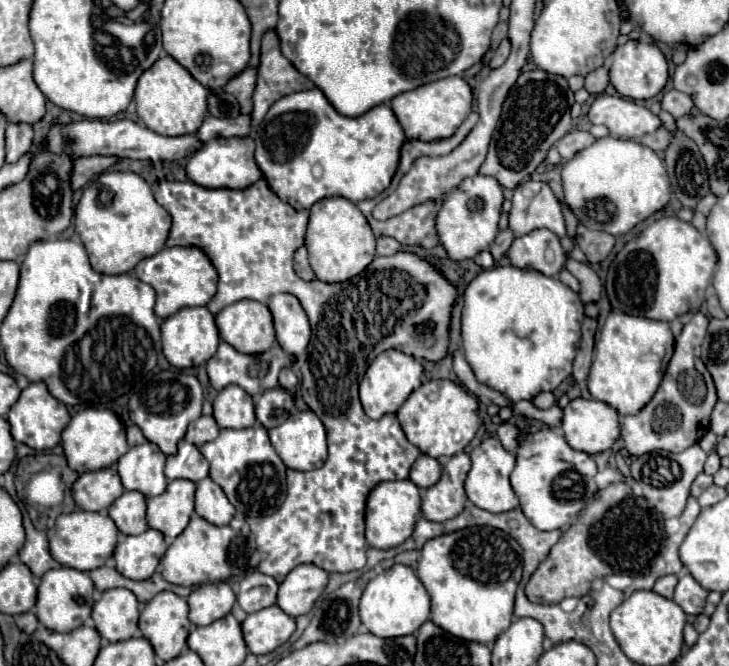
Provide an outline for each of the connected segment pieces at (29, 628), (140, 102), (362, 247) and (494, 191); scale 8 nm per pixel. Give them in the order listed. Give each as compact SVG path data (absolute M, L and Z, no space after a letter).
M34 612L18 614L18 616L14 616L14 620L16 620L16 626L18 626L22 632L26 632L26 634L32 634L32 632L36 630L36 626L38 626L38 618L34 616Z
M162 54L142 76L136 84L136 112L138 118L154 132L162 136L182 136L192 134L206 116L206 96L208 88L196 82L186 68L182 68L172 56Z
M324 198L310 208L304 246L308 250L310 266L322 282L346 282L358 276L376 256L376 240L368 220L356 204L346 198Z
M482 174L466 178L458 188L450 192L450 196L444 200L438 212L436 228L440 244L452 260L468 260L474 258L478 252L488 250L488 246L494 242L498 234L502 200L502 186L494 178Z

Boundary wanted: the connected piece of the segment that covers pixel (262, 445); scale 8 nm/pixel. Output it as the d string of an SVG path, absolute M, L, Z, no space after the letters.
M260 424L244 430L220 430L216 440L200 446L200 452L210 464L210 478L224 490L230 504L242 516L266 516L282 506L286 498L286 466Z

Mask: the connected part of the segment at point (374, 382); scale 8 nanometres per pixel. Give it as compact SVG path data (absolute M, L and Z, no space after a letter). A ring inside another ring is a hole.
M386 350L378 354L374 362L368 366L360 382L360 400L362 400L364 412L372 420L378 420L384 414L396 412L404 404L404 400L420 386L420 378L422 378L422 366L412 356L406 356L398 350Z

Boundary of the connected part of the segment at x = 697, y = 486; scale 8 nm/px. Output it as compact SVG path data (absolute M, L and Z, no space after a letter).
M704 472L698 474L696 480L692 482L692 496L698 498L698 496L700 496L700 494L710 486L710 484L712 484L712 476L708 476L708 474L704 474Z

